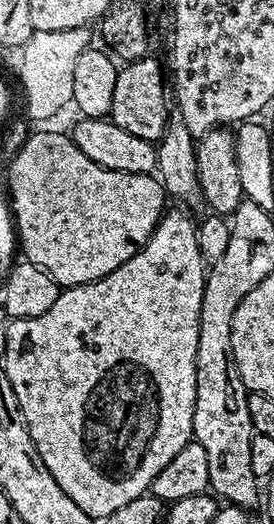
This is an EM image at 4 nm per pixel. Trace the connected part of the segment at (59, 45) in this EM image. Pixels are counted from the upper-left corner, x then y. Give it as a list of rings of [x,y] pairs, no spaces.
[[[90,27],[49,30],[48,32],[34,31],[29,42],[23,44],[21,49],[23,57],[19,60],[19,80],[23,83],[23,96],[27,99],[28,113],[26,112],[26,115],[32,121],[47,120],[50,116],[57,115],[63,107],[71,104],[73,65],[92,43],[91,32]]]

